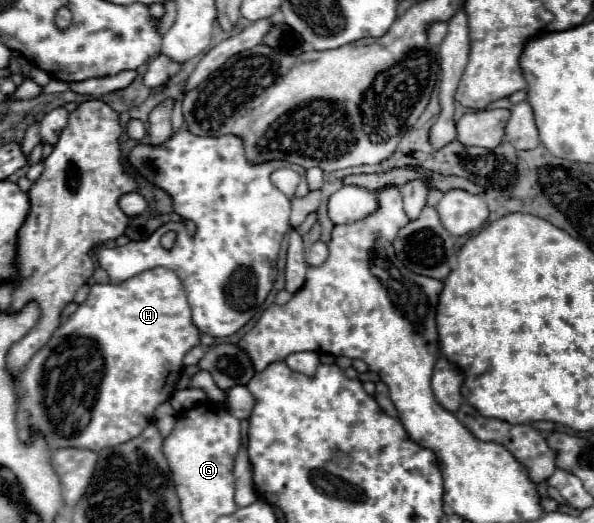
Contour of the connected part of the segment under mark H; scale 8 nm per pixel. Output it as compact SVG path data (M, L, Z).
M163 267L143 271L135 275L133 279L119 283L119 285L93 285L87 299L77 307L77 311L55 331L55 335L49 339L49 343L33 355L29 365L25 367L25 375L17 381L17 427L19 427L19 439L23 443L31 443L33 433L41 433L47 441L49 449L61 449L61 447L77 447L77 449L89 449L89 451L101 451L105 447L121 445L129 439L135 439L141 435L141 431L153 421L153 413L157 405L167 401L181 377L183 371L183 357L189 349L199 345L199 329L191 321L191 309L183 291L183 285L179 283L179 277L173 271L167 271Z

